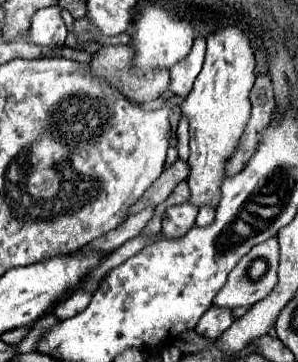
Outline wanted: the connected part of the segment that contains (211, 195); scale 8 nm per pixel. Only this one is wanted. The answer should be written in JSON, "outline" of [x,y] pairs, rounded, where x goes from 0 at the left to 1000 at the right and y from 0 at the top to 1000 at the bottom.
{"outline":[[[752,75],[698,97],[691,169],[658,213],[644,257],[611,285],[611,312],[638,334],[638,561],[725,577],[738,561],[738,511],[758,494],[758,445],[792,417],[839,329],[839,246],[852,235],[852,146],[832,102],[799,75]]]}

